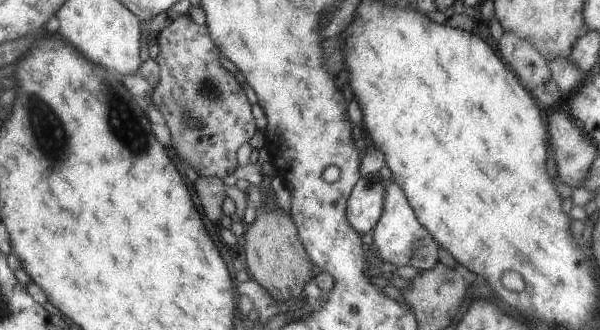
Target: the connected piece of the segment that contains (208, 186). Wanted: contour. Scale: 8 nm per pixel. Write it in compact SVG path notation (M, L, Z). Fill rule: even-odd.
M198 176L193 182L195 188L197 188L197 194L199 194L199 202L201 202L201 208L205 212L205 216L211 220L211 222L219 223L225 212L223 212L223 202L225 202L225 190L227 185L223 183L223 179L217 178L217 176Z

